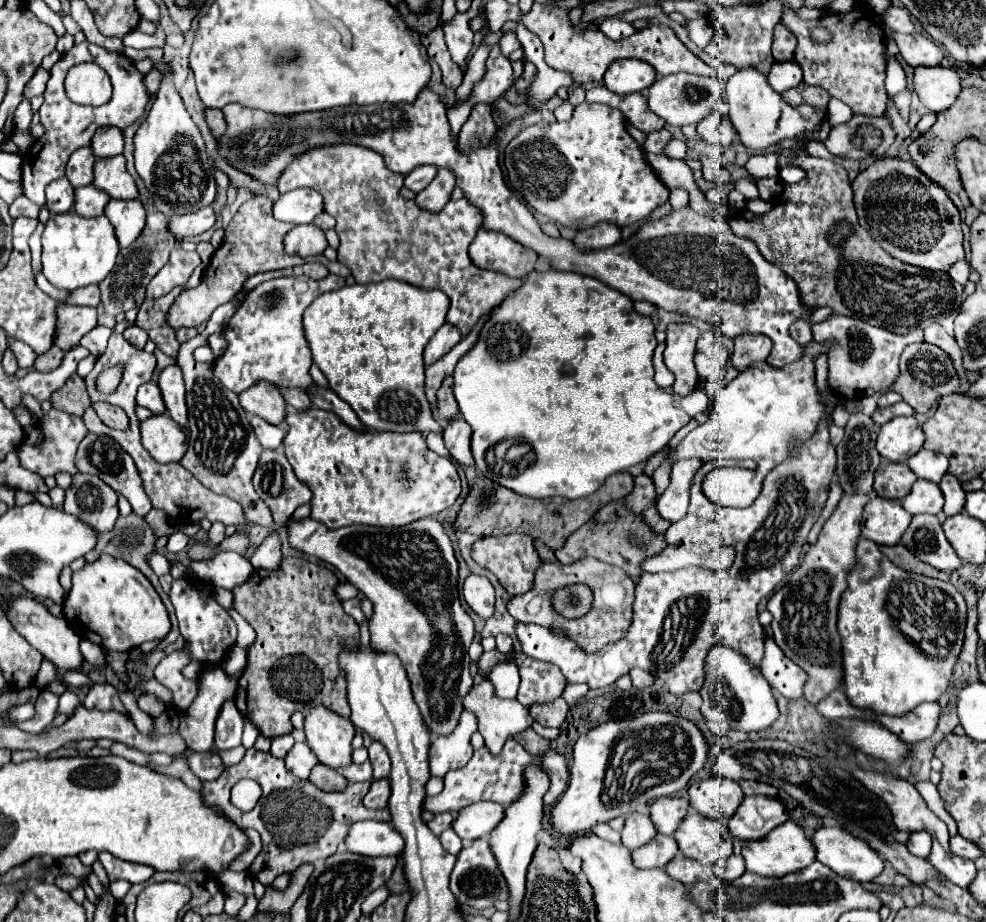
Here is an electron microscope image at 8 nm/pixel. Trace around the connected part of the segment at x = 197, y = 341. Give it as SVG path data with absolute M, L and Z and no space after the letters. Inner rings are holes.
M244 292L236 296L238 300L232 300L228 304L222 304L214 310L212 318L208 320L206 328L192 340L182 344L182 350L178 354L178 366L184 374L186 384L186 404L188 404L188 450L182 456L180 464L190 470L206 488L210 488L216 494L224 494L238 504L242 504L246 518L260 524L260 526L272 526L272 512L270 508L256 496L252 488L252 474L256 470L258 458L262 454L262 444L258 444L258 438L254 436L254 430L250 426L250 420L246 412L240 408L238 394L230 392L214 374L212 364L202 364L192 358L194 348L206 344L208 336L216 330L224 330L230 316L236 312L240 302L244 300Z

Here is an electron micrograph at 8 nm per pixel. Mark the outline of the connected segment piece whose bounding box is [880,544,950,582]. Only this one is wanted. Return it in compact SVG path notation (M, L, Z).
M896 544L896 546L880 546L880 550L900 568L908 570L908 572L916 572L916 574L924 574L924 576L930 576L930 578L938 578L938 580L944 580L948 582L950 580L950 574L946 572L940 572L936 568L932 568L930 564L924 564L920 562L908 548L904 548L902 544Z

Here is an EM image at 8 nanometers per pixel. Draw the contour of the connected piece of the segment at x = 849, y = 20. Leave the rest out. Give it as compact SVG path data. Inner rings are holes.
M856 6L848 14L828 14L818 20L800 20L790 8L784 10L782 22L798 38L794 60L804 72L804 82L810 86L826 88L834 98L842 100L852 108L854 114L884 116L888 94L884 88L886 80L886 40L880 28L882 20L874 16L866 6ZM814 26L826 26L832 32L832 40L818 44L810 38Z

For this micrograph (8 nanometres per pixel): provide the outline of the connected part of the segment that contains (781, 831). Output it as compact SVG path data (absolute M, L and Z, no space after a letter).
M792 820L780 824L778 828L774 828L770 832L770 836L766 836L764 840L756 840L756 842L744 842L742 846L742 858L746 862L746 870L760 874L760 876L772 876L772 878L780 878L792 872L798 872L802 868L806 868L808 864L812 864L816 860L816 850L810 842L810 838L804 834L804 830L794 824Z

